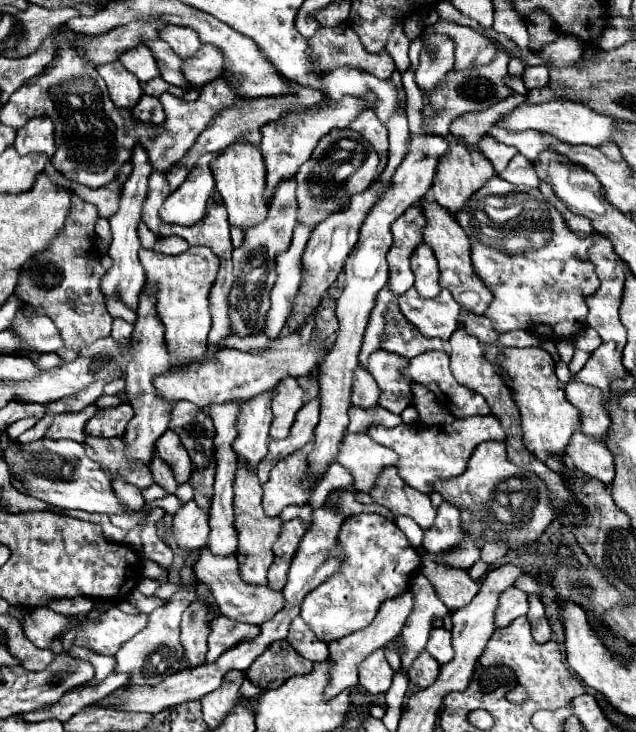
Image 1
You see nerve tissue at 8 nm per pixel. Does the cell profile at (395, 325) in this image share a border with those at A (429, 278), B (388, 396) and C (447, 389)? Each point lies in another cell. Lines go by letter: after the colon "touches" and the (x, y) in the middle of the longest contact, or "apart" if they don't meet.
A: apart
B: touches (394, 353)
C: touches (427, 350)

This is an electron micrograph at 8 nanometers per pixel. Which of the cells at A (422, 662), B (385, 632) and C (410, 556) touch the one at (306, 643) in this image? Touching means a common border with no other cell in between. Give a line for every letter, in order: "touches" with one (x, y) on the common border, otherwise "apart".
A: apart
B: touches (328, 651)
C: touches (312, 630)

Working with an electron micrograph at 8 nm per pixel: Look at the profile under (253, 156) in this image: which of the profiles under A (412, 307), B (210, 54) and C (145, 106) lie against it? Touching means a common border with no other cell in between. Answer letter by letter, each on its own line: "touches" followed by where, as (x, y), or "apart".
A: apart
B: apart
C: apart

